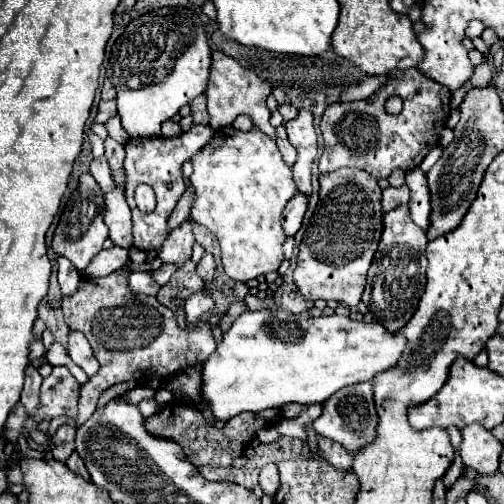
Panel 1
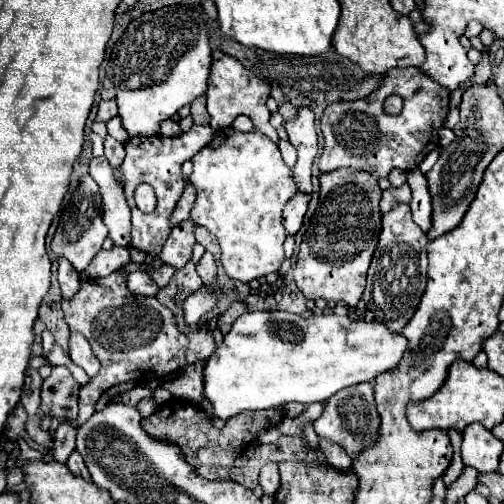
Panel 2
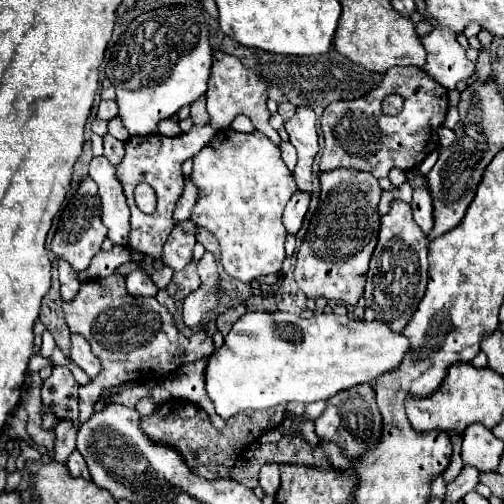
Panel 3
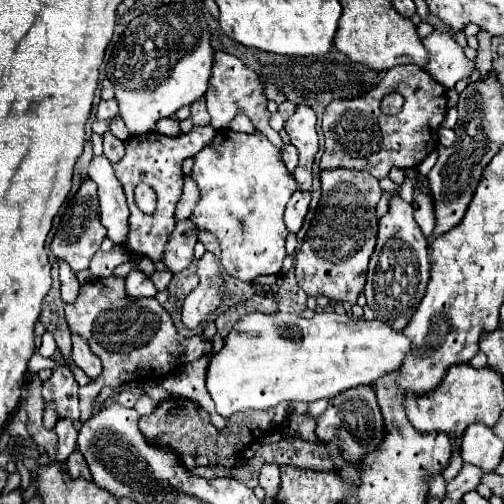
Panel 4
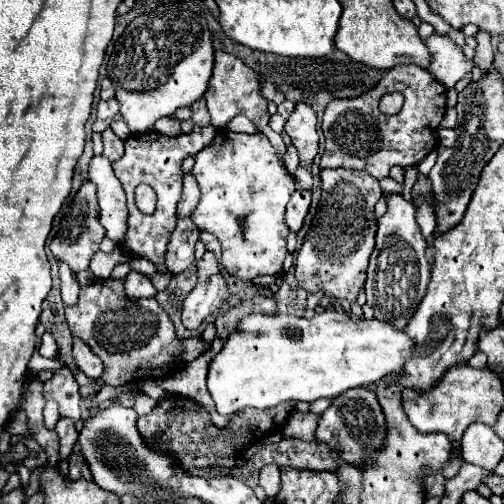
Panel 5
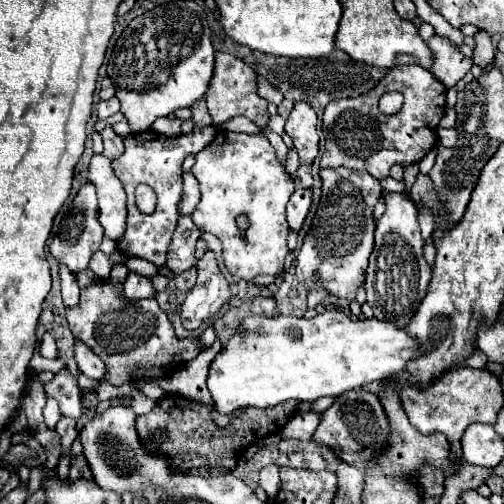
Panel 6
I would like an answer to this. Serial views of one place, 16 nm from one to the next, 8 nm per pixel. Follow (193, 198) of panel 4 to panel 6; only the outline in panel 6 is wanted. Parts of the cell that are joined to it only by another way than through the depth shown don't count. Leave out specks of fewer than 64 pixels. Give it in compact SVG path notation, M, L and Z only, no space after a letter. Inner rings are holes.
M184 172L184 194L182 194L182 214L192 214L200 200L200 186L192 172Z

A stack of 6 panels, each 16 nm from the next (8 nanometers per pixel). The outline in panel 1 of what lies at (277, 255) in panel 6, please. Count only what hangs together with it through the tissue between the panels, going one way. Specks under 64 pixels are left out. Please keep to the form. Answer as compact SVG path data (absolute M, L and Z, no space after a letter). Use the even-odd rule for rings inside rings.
M228 126L218 130L210 144L206 144L198 154L192 156L192 164L194 172L188 180L196 190L196 198L192 204L192 220L206 226L218 238L222 248L224 272L240 282L254 280L268 272L276 272L284 260L282 244L286 240L280 216L286 202L298 192L292 180L292 170L284 164L276 142L264 136L258 128L252 128L250 132L240 132Z

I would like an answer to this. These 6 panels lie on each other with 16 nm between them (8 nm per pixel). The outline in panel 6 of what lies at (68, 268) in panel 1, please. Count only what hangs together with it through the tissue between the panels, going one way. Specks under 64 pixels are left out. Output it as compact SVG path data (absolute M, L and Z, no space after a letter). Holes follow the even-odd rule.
M60 266L60 280L62 280L62 298L64 298L64 306L72 308L78 304L80 300L80 288L76 284L76 276L66 268Z

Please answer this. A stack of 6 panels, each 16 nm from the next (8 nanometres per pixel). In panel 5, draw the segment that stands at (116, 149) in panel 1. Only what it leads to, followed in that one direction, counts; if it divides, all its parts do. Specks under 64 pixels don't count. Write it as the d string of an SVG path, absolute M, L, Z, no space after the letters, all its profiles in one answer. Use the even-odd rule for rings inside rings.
M110 126L102 132L102 140L104 140L104 152L102 154L108 160L116 160L116 156L122 156L124 154L124 142L112 132Z

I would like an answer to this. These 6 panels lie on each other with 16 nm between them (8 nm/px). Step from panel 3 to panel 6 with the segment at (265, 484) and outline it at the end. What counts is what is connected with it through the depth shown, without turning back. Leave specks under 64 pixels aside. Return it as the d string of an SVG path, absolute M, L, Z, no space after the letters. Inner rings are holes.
M268 465L260 470L260 486L266 490L268 498L274 500L280 490L280 472L276 465Z

